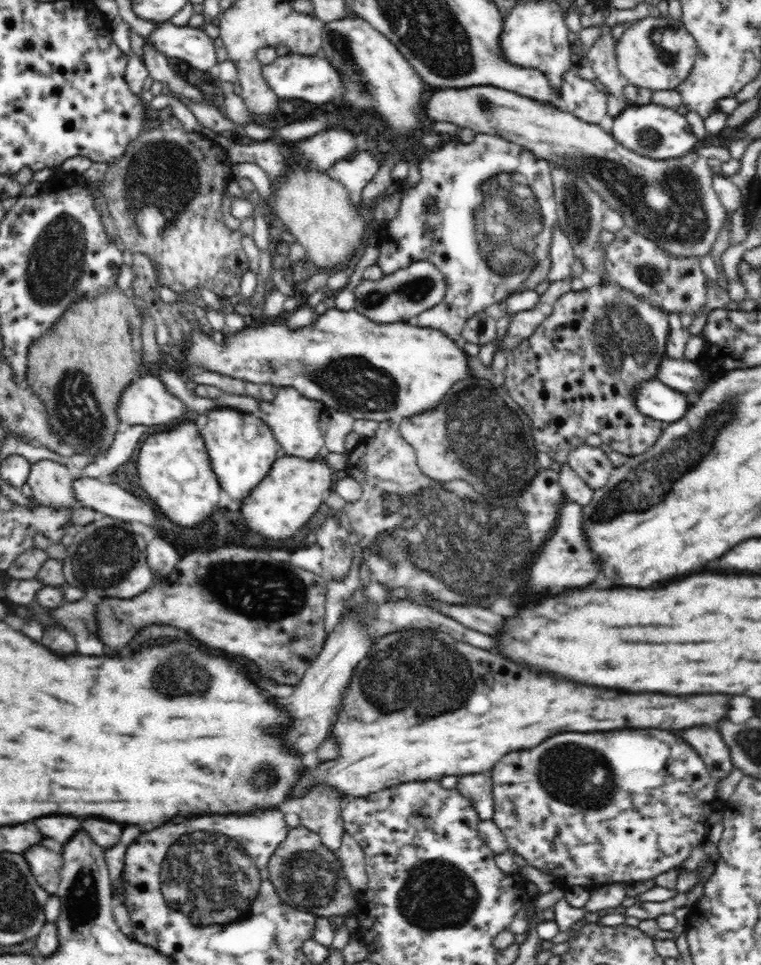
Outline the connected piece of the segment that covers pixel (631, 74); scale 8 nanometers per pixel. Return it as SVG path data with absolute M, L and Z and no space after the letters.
M656 12L628 28L615 46L618 69L627 78L629 84L656 90L674 90L682 84L692 71L697 42L684 29L681 20L671 16L663 18Z

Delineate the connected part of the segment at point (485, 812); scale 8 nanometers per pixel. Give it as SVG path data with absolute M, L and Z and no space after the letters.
M492 771L458 776L457 788L462 796L470 799L482 821L493 820L494 799Z

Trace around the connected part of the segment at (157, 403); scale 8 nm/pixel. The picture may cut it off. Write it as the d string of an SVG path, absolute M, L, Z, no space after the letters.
M145 371L130 386L122 392L120 396L120 406L118 406L118 416L120 416L120 425L146 425L146 426L172 426L180 423L182 420L191 418L193 414L190 408L185 405L177 396L174 396L158 376L150 371Z

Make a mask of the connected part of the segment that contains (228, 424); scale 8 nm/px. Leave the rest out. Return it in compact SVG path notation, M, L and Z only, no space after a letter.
M214 408L206 414L208 422L200 431L203 436L212 470L218 477L220 489L238 504L251 496L254 488L270 472L280 448L270 427L255 413L240 412L235 408Z

